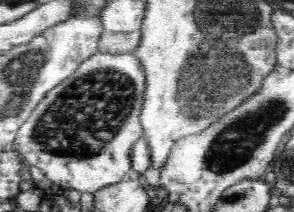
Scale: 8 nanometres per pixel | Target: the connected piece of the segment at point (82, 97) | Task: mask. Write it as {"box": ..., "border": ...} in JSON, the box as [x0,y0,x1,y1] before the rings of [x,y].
{"box":[16,52,146,193],"border":[[[98,52],[83,59],[76,69],[53,87],[19,127],[16,151],[26,166],[41,169],[45,177],[60,185],[92,193],[97,187],[128,178],[134,144],[143,138],[140,107],[146,91],[146,74],[140,58],[132,52]]]}

